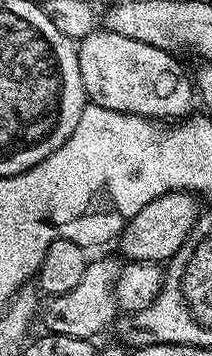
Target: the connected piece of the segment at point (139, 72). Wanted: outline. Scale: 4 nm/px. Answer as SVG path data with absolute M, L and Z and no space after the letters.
M97 27L80 39L77 58L85 96L94 105L151 117L162 123L176 122L194 112L194 82L177 62L180 60L166 49L151 47L139 43L139 39L127 39L127 35L115 35L115 31Z

